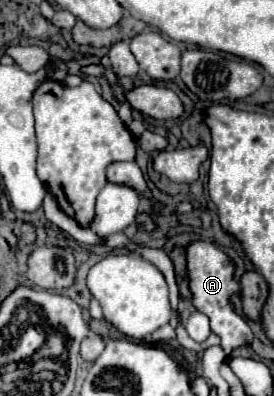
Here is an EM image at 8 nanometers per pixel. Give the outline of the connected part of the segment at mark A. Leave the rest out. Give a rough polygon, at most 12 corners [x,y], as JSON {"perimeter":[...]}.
{"perimeter":[[210,241],[186,247],[196,311],[224,353],[252,343],[232,305],[242,295],[230,257]]}

